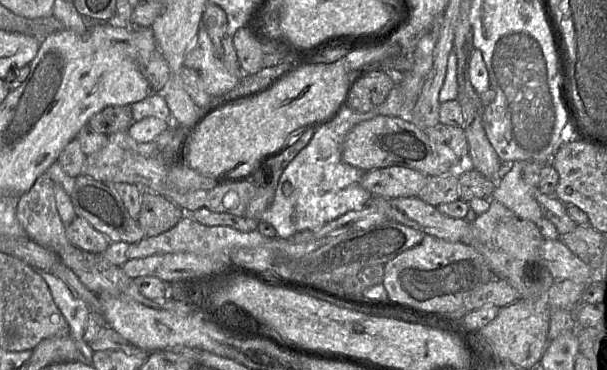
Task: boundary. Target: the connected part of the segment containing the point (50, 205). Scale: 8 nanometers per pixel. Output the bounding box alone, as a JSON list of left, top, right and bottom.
[16,174,73,256]

